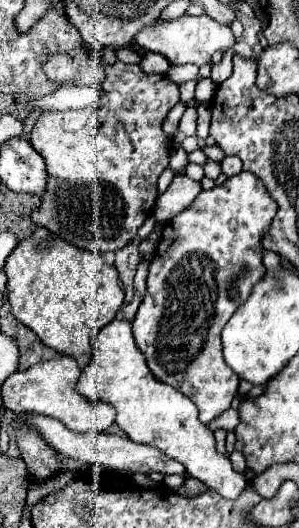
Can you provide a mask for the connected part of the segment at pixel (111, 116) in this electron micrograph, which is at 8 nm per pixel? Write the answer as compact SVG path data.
M97 56L97 60L103 64L105 72L101 98L83 110L41 114L31 130L29 142L43 156L47 166L47 188L41 194L41 206L31 212L31 220L77 248L105 254L133 242L139 226L151 214L157 198L157 180L169 166L173 144L163 132L163 122L169 110L179 102L179 86L165 74L145 74L139 64L119 60L105 64L101 56Z

